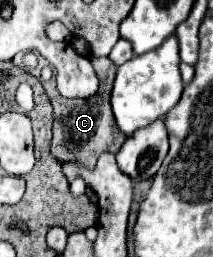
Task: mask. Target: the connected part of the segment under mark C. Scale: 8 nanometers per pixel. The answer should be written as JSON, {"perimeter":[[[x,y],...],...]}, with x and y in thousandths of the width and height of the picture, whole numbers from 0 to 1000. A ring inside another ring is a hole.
{"perimeter":[[[512,222],[493,230],[427,230],[437,261],[465,292],[474,339],[455,354],[455,370],[371,393],[371,385],[305,385],[268,362],[258,339],[211,339],[249,424],[258,424],[258,471],[249,471],[249,572],[239,595],[296,626],[362,626],[380,642],[446,642],[455,611],[484,588],[521,588],[549,595],[587,549],[587,525],[568,525],[568,510],[549,510],[549,479],[531,479],[531,432],[512,416],[512,385],[521,385],[521,346],[531,346],[531,315],[540,315],[540,276],[549,253],[531,253],[531,237]]]}

